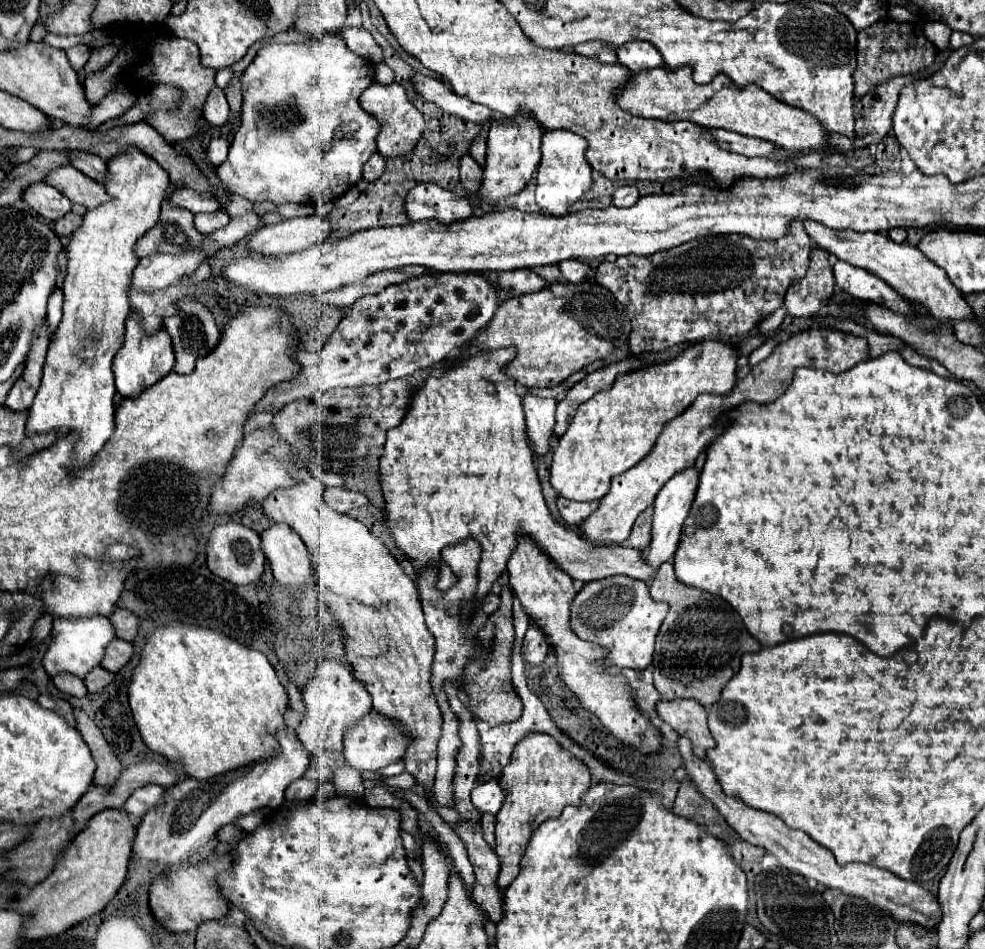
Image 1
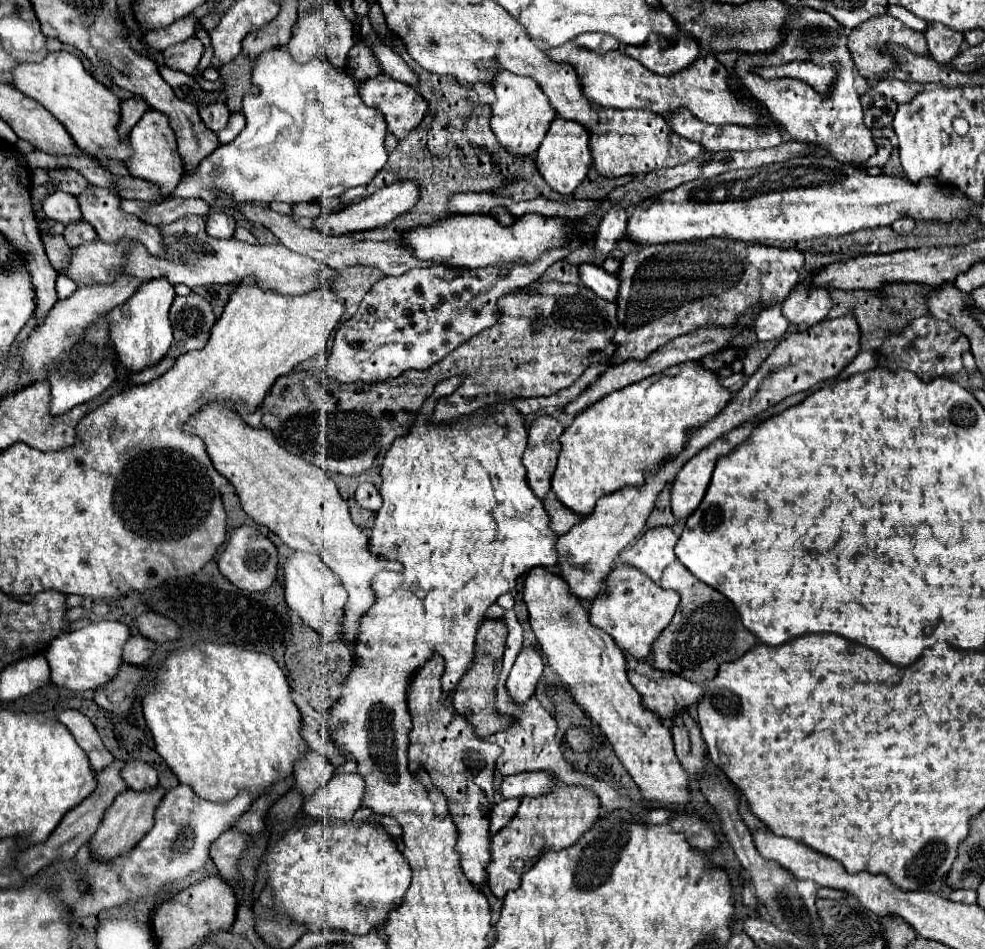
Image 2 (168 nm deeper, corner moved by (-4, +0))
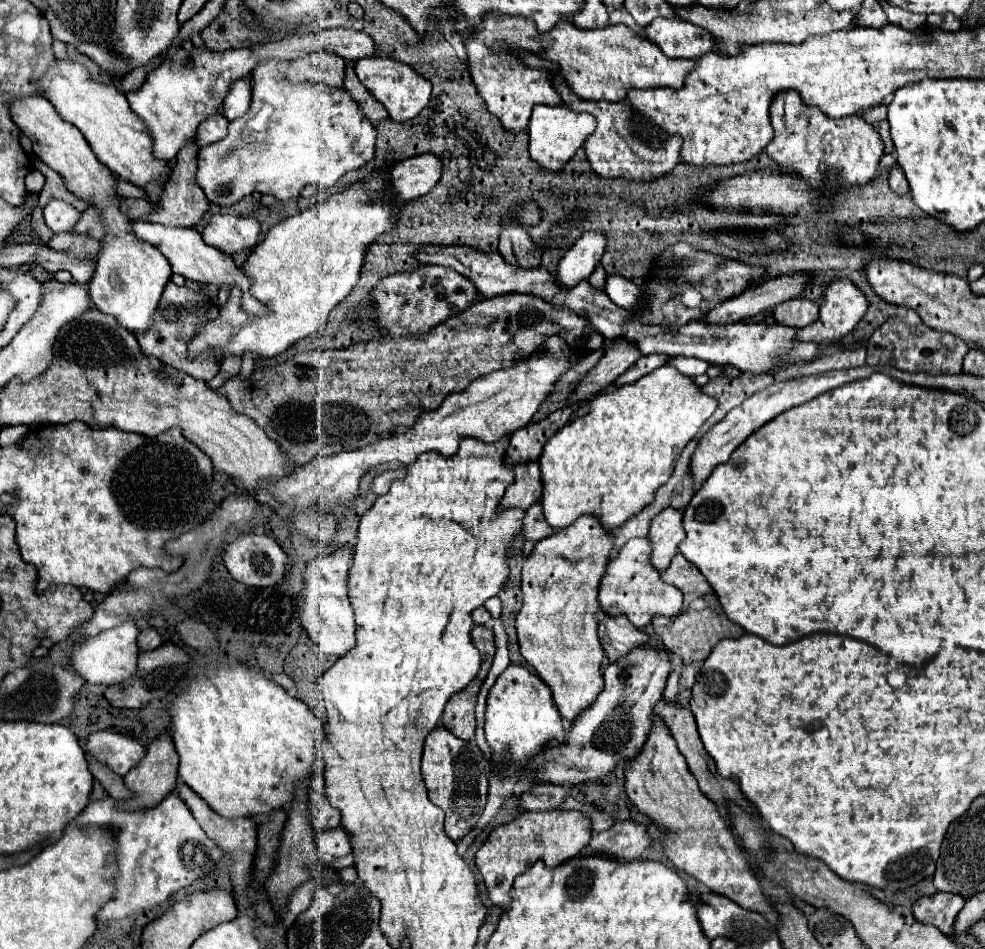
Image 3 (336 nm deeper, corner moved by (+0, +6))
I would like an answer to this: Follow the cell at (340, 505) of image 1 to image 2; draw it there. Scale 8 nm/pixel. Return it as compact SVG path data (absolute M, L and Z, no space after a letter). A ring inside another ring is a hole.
M363 482L359 484L357 492L355 492L355 502L371 512L377 512L381 508L381 494L379 494L379 488L369 484L369 482Z

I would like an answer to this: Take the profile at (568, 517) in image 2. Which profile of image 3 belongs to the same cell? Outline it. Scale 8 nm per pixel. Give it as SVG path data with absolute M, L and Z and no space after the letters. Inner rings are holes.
M533 504L527 512L525 512L525 520L523 520L523 532L521 538L523 540L531 540L531 542L539 542L541 538L547 538L549 534L553 534L555 530L549 528L549 524L543 518L541 512L541 504Z

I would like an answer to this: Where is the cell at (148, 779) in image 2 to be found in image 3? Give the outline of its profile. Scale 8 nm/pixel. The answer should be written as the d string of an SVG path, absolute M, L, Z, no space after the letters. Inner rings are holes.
M115 730L91 732L83 748L97 762L109 766L117 776L125 776L145 756L145 748L137 740Z

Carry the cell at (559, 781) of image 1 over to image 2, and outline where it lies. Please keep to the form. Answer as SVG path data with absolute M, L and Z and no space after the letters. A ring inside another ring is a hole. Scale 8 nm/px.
M559 782L557 792L549 792L537 798L523 796L517 814L511 822L491 838L491 864L489 864L489 888L495 896L503 898L509 890L519 888L521 876L535 864L545 850L561 850L577 842L599 816L599 798L589 786L575 786Z

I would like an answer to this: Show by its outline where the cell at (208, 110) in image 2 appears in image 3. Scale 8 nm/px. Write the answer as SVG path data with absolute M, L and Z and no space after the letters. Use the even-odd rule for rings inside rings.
M213 114L207 120L203 120L197 128L197 144L205 146L205 144L213 144L217 140L221 140L227 134L227 124L229 120L223 114Z

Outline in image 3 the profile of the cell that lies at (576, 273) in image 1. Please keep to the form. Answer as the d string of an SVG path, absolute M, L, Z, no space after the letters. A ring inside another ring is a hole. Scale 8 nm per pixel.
M607 276L605 294L621 308L637 312L641 308L641 290L631 280L625 280L621 276Z

